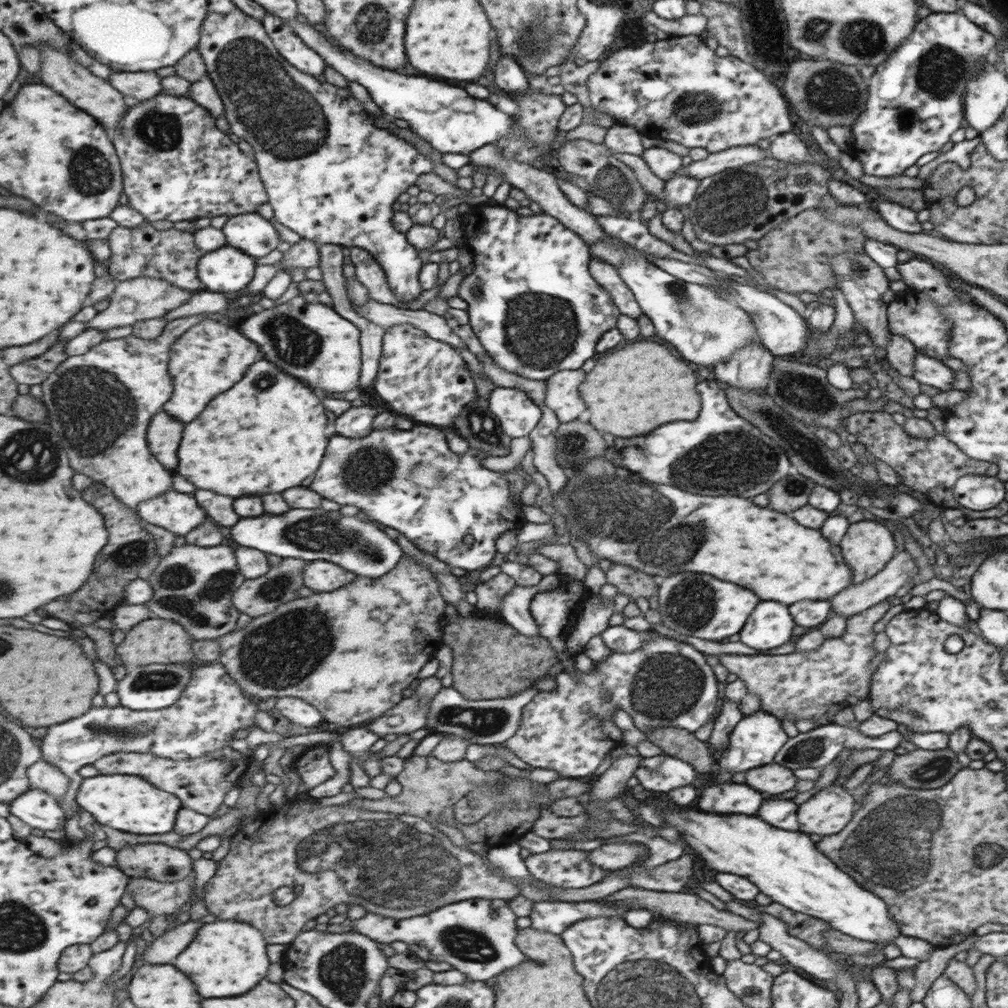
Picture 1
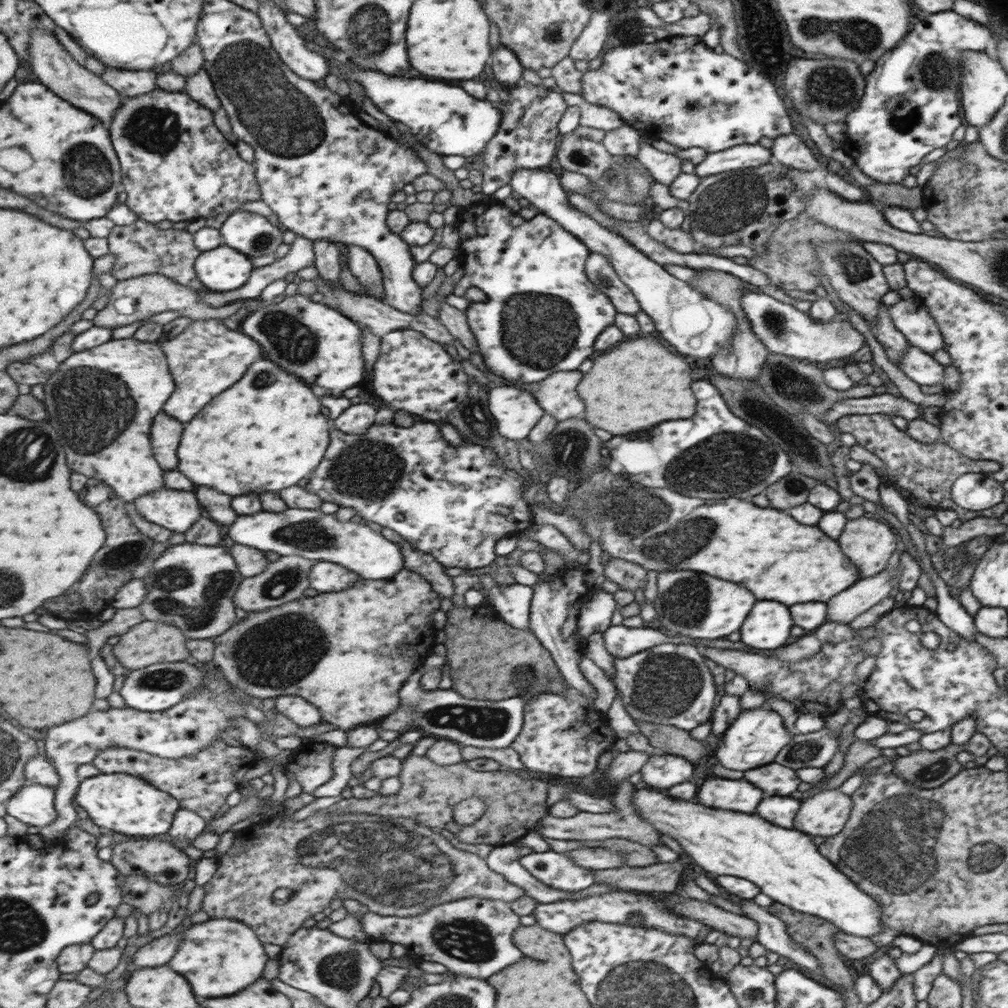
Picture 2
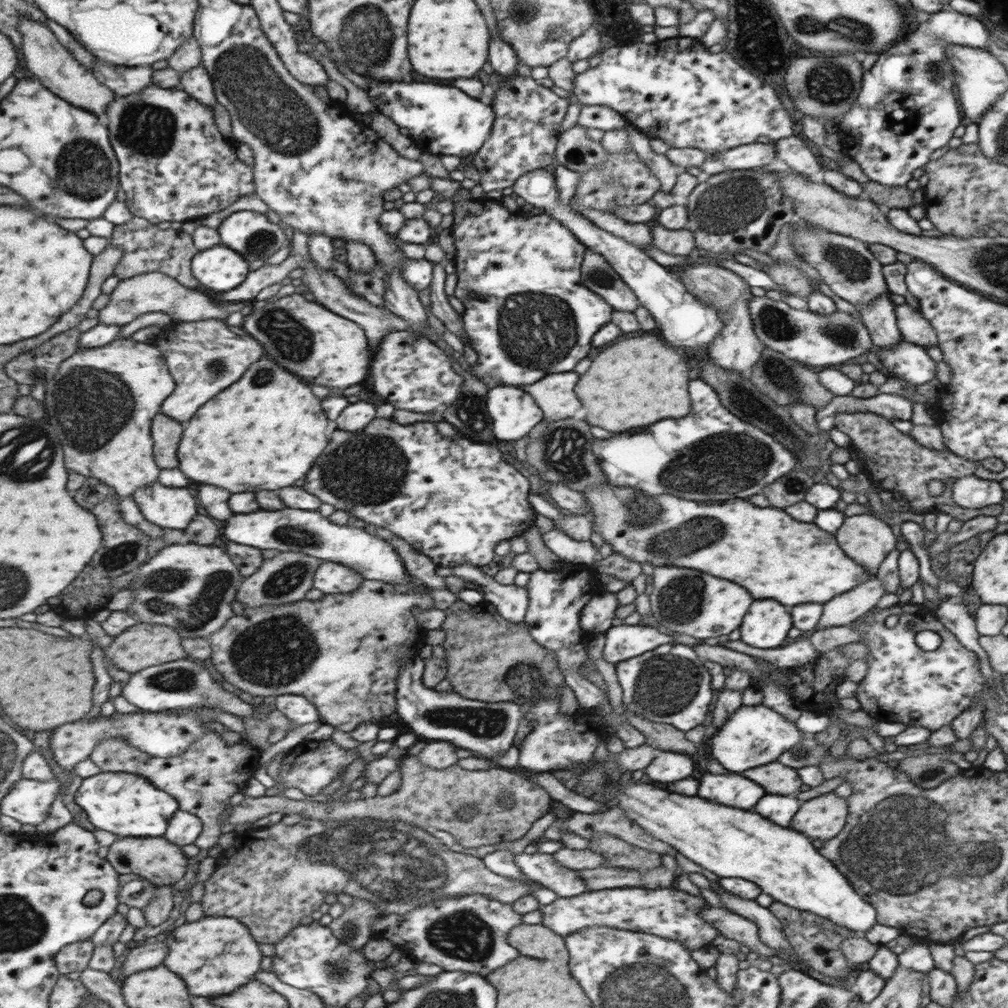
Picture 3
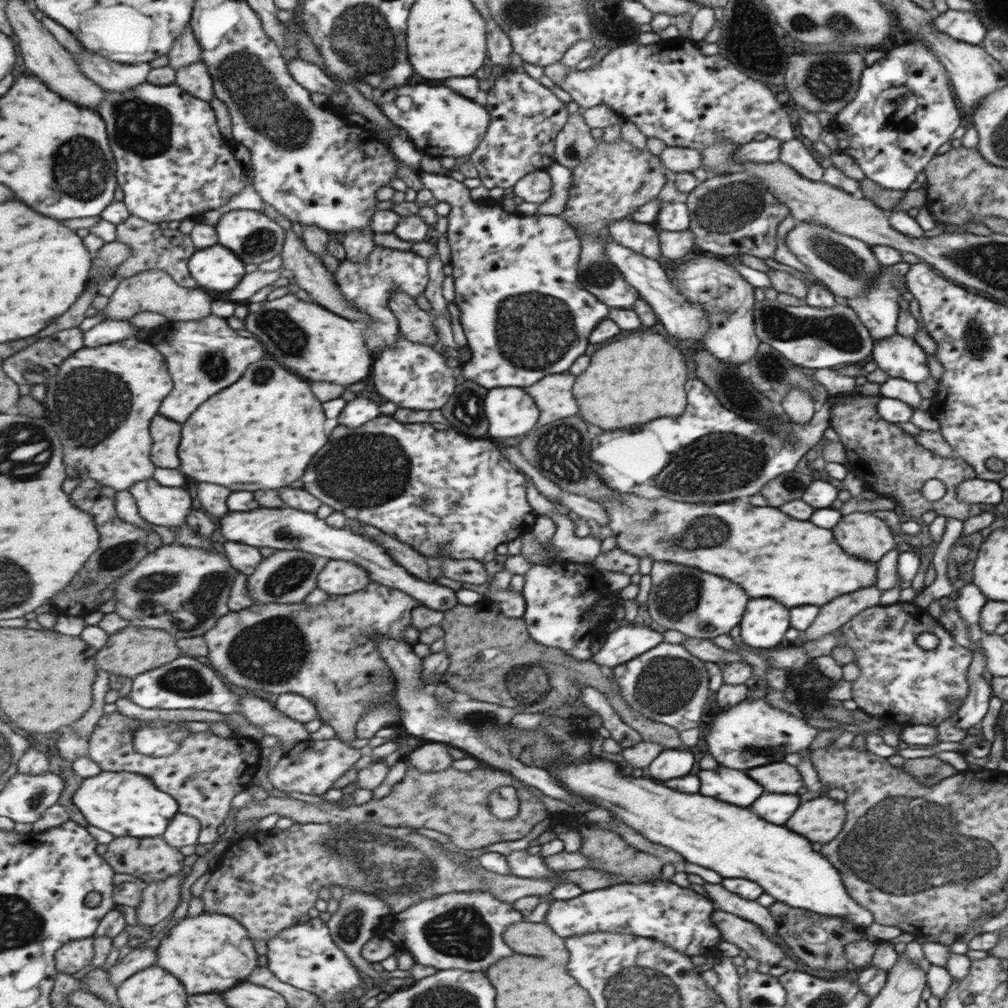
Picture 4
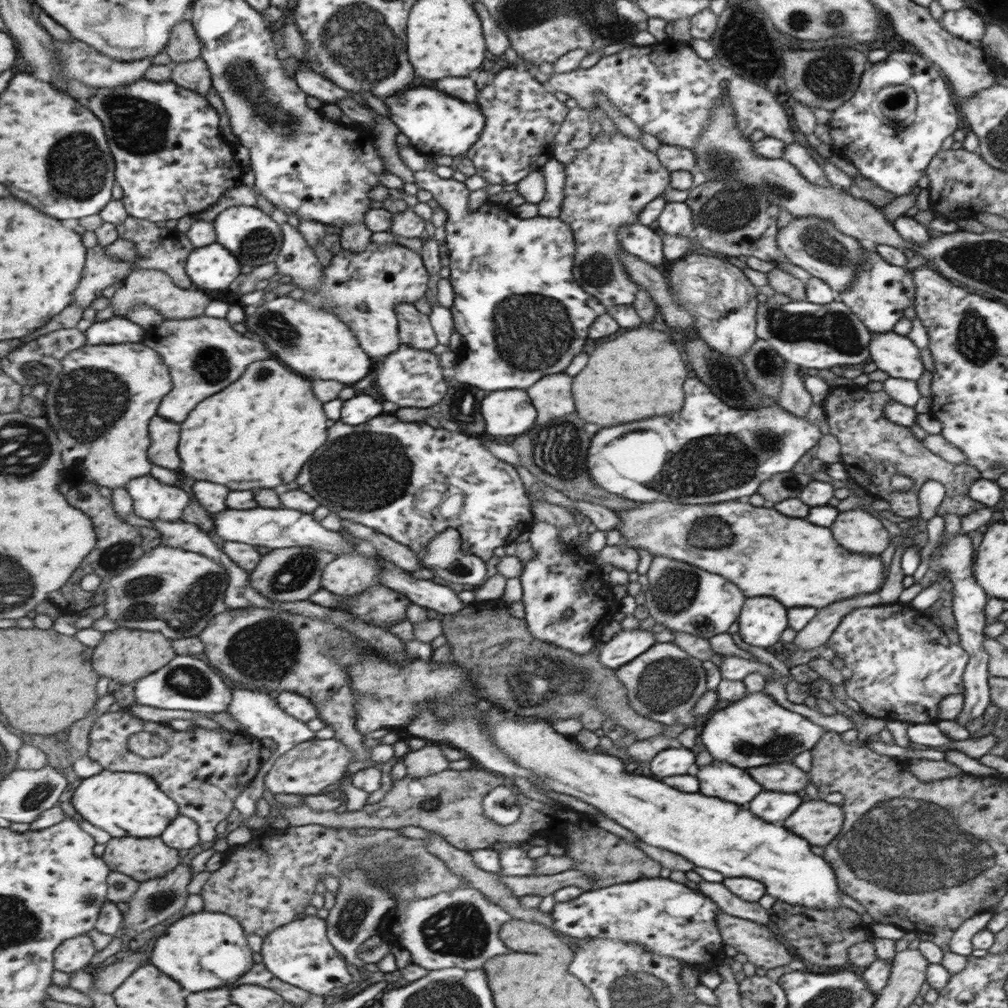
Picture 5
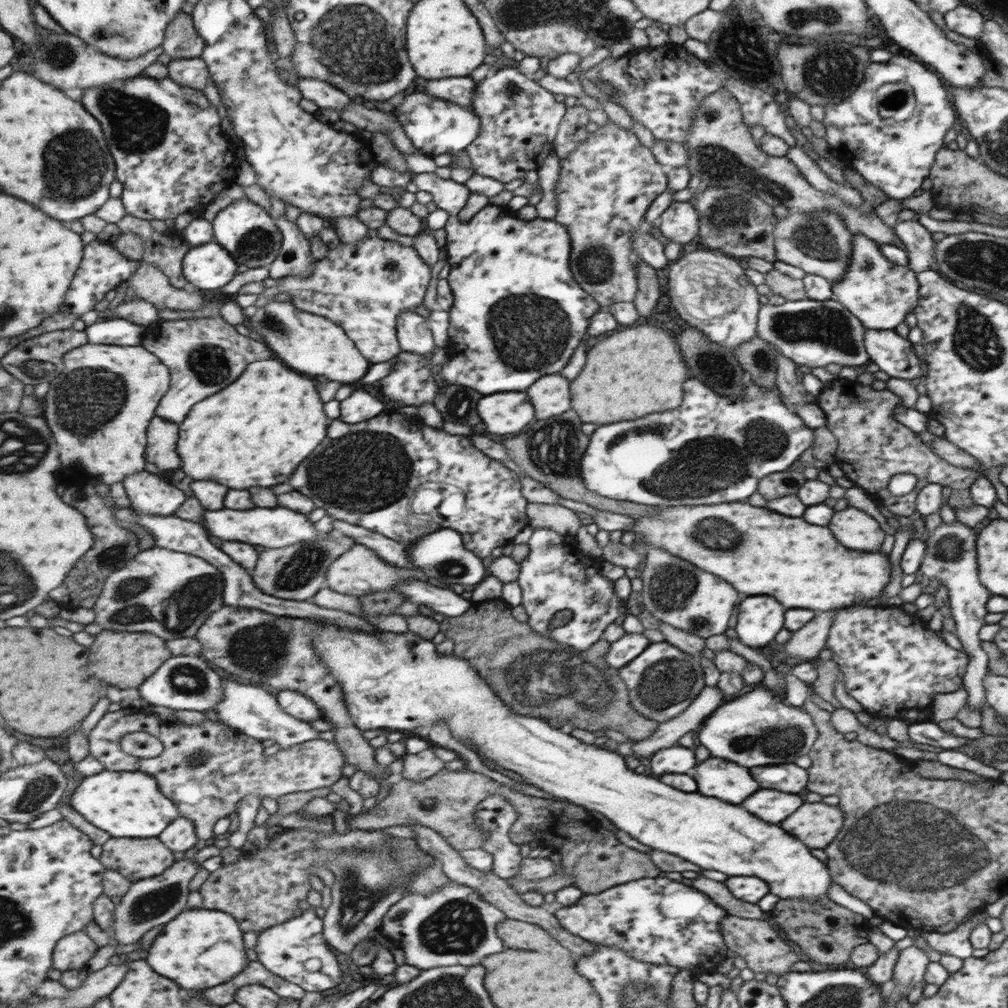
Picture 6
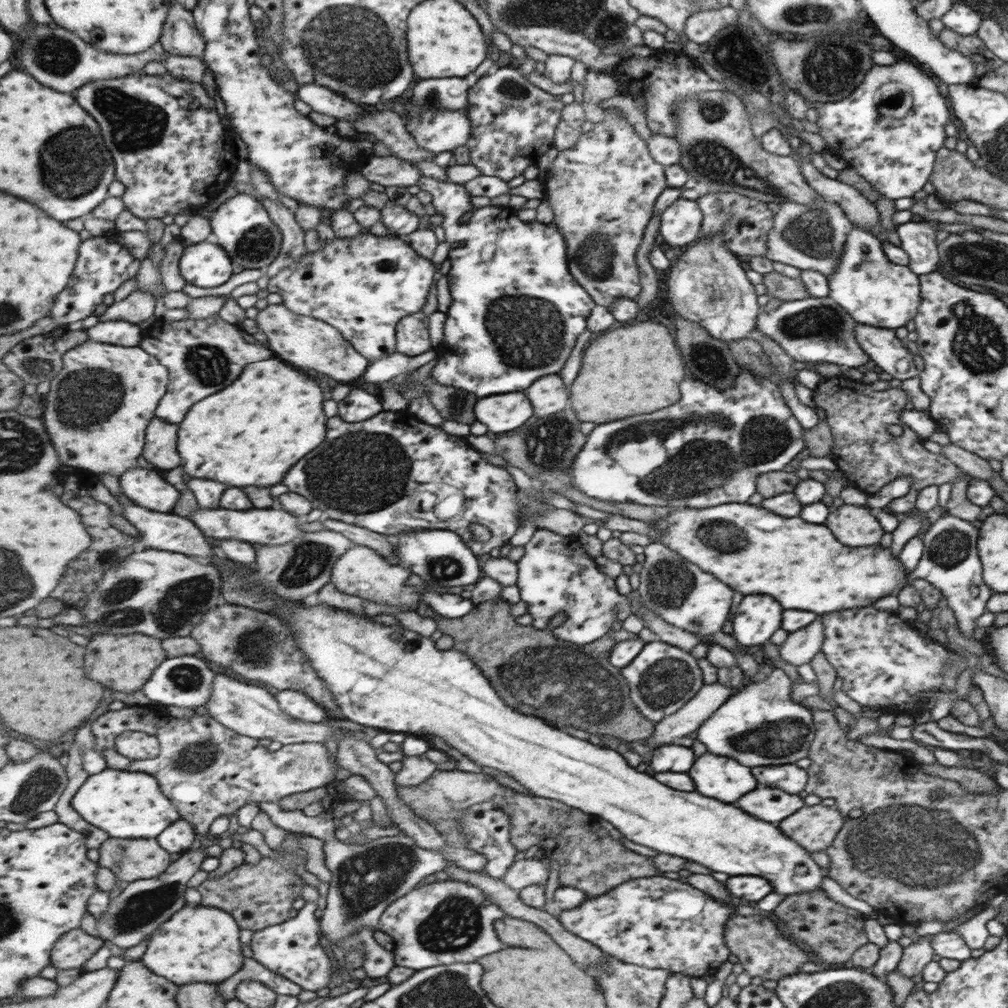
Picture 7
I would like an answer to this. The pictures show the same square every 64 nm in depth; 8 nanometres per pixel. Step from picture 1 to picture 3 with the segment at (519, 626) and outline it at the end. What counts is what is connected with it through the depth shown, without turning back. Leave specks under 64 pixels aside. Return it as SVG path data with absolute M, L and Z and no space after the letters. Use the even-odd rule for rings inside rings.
M471 564L456 565L452 567L452 575L468 581L470 586L482 584L482 593L486 602L495 606L496 612L501 614L504 620L513 623L522 623L528 608L528 591L524 587L508 585L503 588L486 587L486 582L492 577L486 576L478 566Z

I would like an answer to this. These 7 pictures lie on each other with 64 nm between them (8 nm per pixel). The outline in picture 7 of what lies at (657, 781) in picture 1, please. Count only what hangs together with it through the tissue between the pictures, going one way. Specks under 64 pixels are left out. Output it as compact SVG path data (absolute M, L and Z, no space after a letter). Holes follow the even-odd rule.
M674 744L656 747L652 752L650 766L655 773L687 773L694 768L694 751L690 747L674 746Z

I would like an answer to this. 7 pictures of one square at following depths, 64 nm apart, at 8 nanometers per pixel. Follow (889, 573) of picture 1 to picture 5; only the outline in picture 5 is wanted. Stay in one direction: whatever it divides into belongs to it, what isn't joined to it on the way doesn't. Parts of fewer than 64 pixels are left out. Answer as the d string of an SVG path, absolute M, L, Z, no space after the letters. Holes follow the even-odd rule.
M879 592L864 594L860 598L850 598L848 602L836 602L836 606L828 606L828 610L820 610L802 630L799 630L792 642L792 650L810 651L827 645L830 635L840 624L843 616L857 608L873 607L881 604Z

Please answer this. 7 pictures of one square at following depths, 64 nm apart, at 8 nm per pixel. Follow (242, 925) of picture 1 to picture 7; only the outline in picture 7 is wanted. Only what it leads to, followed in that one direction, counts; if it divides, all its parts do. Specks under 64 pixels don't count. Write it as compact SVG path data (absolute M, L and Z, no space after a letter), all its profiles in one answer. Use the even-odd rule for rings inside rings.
M186 906L170 922L151 936L142 960L160 976L180 984L192 982L224 982L244 968L246 957L242 950L242 927L239 919L220 907Z

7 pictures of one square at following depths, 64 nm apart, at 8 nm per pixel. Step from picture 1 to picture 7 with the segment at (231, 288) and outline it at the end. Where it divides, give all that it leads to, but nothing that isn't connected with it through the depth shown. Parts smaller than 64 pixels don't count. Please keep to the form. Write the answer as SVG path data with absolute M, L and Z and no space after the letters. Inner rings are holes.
M219 243L188 245L181 260L182 274L189 283L202 288L218 288L234 276L235 262Z

